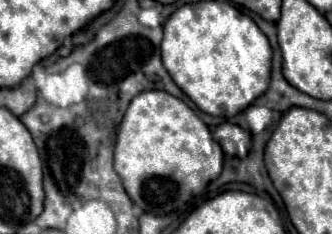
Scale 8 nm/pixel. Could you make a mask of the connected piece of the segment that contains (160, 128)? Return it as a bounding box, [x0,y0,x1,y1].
[115,91,223,215]

